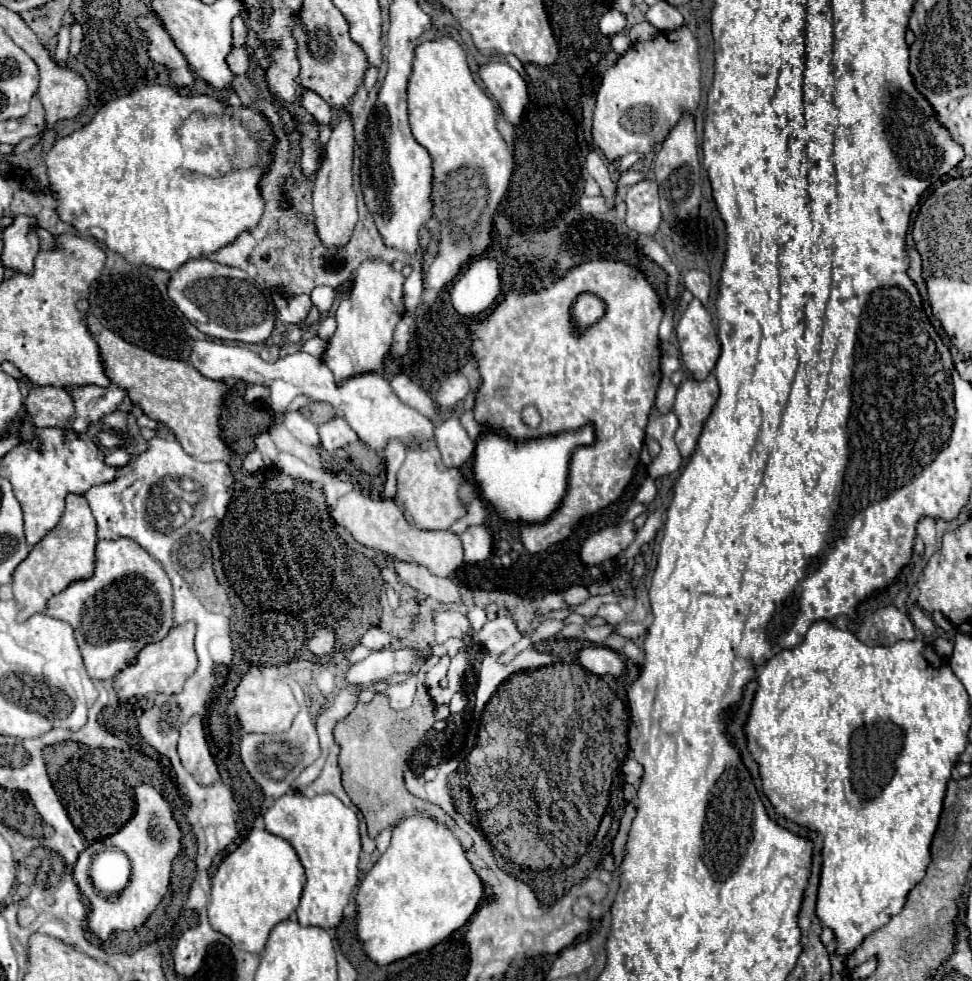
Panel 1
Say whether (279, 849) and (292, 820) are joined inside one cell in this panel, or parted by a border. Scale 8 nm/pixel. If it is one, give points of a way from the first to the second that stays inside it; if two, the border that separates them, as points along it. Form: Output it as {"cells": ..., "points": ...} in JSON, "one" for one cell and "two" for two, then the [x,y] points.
{"cells":"two","points":[[262,826],[270,833],[281,837],[284,841],[288,841],[294,848],[294,851],[296,851],[306,876],[306,884],[301,892],[300,900]]}

